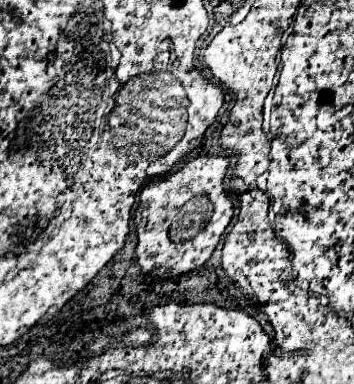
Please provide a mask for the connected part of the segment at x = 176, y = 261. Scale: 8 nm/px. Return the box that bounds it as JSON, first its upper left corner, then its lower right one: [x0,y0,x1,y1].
[135,156,233,278]

